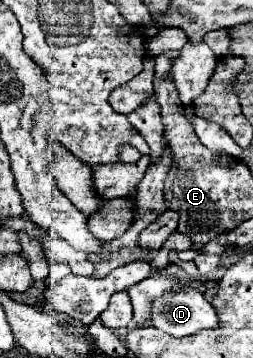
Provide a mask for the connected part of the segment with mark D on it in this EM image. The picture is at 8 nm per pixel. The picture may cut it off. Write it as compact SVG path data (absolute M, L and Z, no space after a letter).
M196 289L166 293L152 303L152 325L172 337L186 337L220 325L212 303Z

